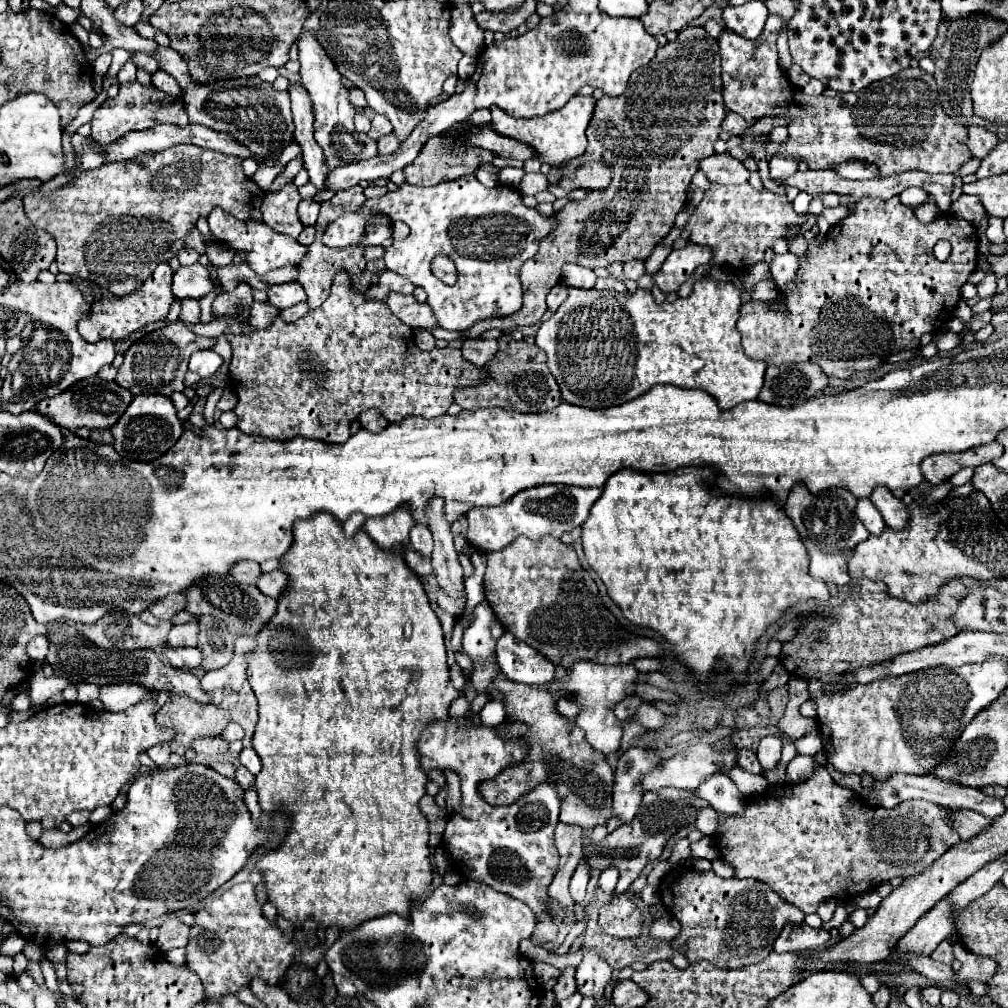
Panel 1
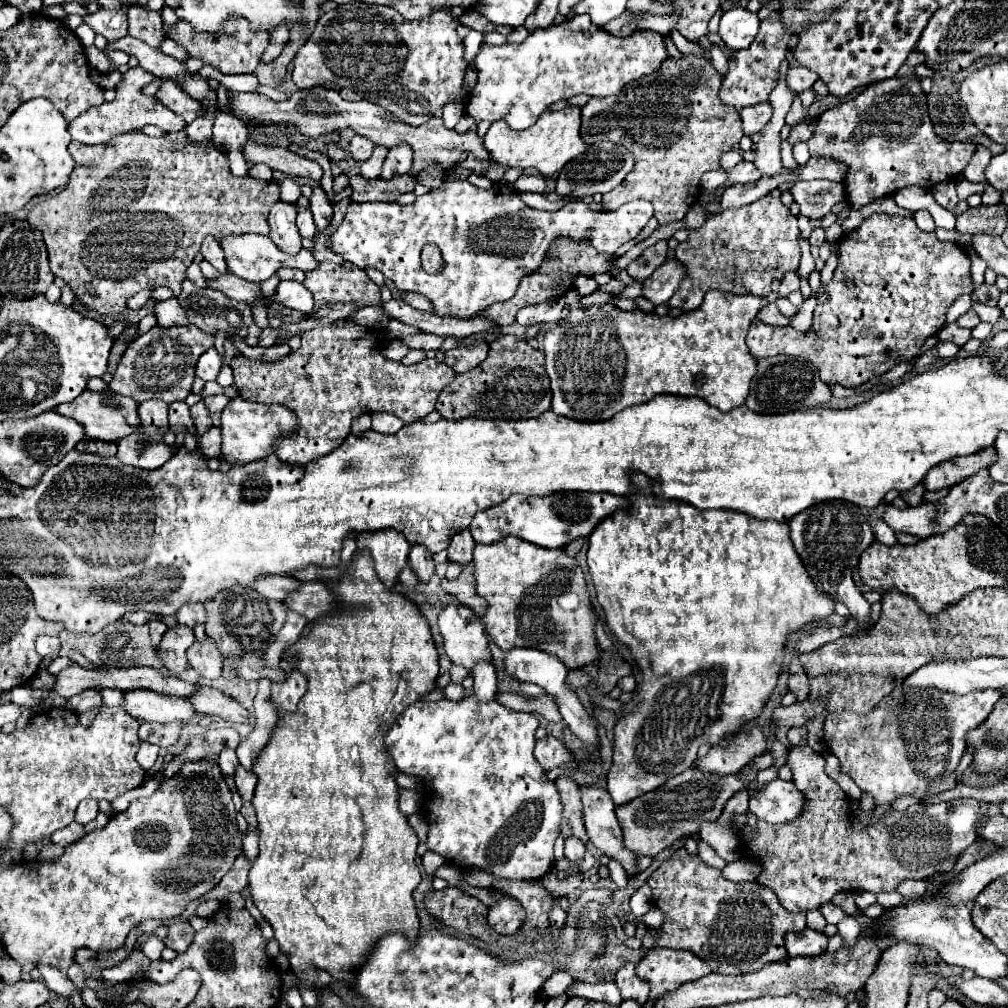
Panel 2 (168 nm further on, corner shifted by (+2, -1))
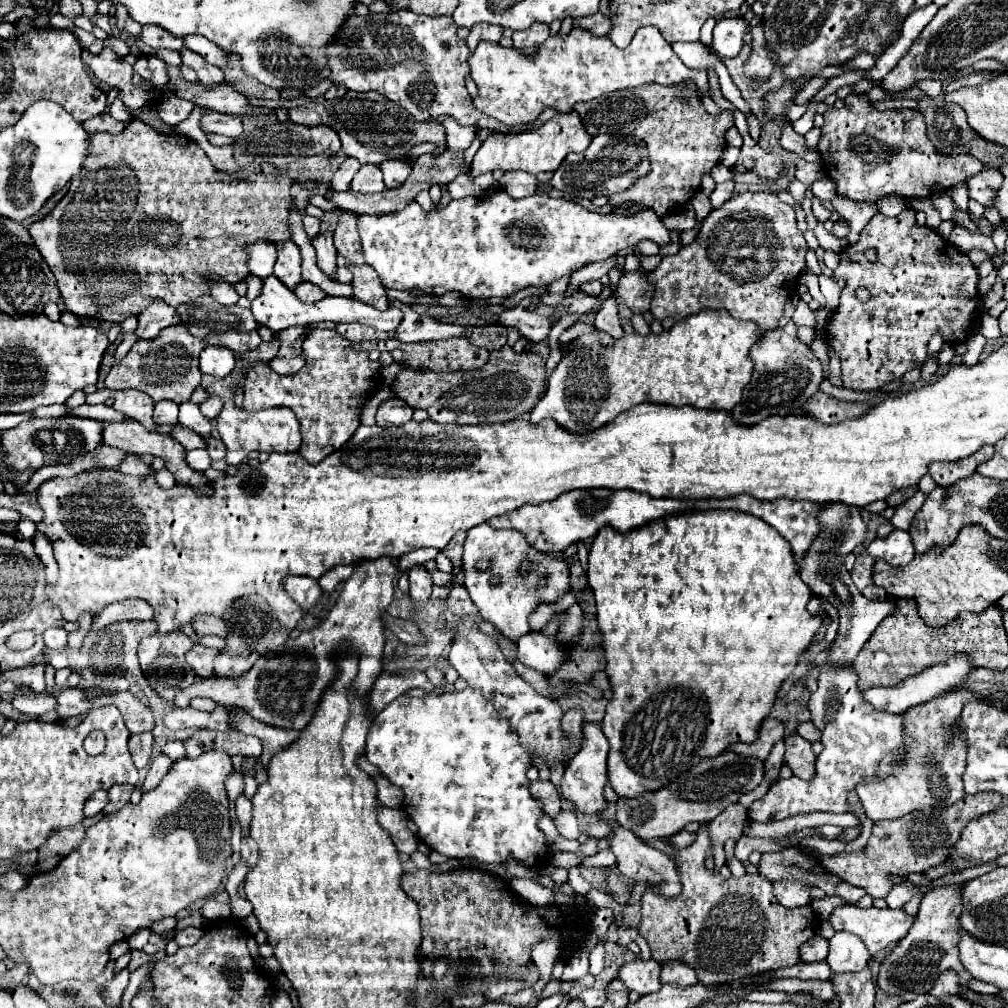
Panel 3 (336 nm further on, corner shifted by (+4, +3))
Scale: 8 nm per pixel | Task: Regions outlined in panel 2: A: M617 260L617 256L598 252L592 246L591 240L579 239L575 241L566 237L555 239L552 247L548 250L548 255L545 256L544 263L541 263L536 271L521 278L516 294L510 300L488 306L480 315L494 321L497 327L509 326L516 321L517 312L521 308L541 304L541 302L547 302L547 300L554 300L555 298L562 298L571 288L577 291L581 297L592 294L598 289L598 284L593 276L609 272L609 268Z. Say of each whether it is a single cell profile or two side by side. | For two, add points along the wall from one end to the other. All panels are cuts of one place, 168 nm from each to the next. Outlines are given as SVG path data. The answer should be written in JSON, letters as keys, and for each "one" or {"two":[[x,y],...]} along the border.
{"A":{"two":[[592,277],[579,273],[571,280],[571,287]]}}

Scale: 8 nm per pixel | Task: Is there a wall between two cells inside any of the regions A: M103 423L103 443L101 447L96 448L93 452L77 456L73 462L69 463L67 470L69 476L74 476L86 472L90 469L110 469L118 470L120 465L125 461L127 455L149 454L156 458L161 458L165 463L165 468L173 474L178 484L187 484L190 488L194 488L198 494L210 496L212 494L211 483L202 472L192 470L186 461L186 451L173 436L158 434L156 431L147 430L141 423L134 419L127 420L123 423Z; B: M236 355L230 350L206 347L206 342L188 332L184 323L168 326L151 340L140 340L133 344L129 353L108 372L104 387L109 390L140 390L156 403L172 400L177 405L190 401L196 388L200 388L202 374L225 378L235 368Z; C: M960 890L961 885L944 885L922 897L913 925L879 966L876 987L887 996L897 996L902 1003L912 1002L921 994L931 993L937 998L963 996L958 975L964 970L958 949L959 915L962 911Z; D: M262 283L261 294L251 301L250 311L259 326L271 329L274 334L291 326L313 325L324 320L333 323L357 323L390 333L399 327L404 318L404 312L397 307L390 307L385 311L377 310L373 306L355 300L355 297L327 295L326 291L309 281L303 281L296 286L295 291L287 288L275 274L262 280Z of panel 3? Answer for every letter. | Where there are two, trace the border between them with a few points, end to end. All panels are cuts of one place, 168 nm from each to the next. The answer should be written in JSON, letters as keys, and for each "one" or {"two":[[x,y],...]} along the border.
{"A":{"two":[[104,444],[118,447],[128,454]]},"B":{"two":[[206,347],[197,356],[199,370],[202,373]]},"C":{"two":[[957,973],[953,969],[944,971],[934,981],[931,992]]},"D":{"two":[[294,291],[294,295],[305,303],[316,302],[327,296]]}}

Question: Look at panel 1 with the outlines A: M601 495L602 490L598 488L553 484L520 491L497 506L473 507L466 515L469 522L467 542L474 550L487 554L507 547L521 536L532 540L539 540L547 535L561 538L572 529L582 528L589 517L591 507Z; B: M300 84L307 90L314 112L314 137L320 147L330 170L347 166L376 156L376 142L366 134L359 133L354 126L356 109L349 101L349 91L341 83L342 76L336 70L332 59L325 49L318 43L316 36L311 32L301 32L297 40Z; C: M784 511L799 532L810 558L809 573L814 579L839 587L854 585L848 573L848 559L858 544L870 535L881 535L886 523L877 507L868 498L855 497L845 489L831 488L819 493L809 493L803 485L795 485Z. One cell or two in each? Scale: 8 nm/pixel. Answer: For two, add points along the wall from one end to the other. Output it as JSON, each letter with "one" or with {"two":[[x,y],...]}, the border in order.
{"A":"one","B":"one","C":{"two":[[858,499],[854,513],[870,534]]}}

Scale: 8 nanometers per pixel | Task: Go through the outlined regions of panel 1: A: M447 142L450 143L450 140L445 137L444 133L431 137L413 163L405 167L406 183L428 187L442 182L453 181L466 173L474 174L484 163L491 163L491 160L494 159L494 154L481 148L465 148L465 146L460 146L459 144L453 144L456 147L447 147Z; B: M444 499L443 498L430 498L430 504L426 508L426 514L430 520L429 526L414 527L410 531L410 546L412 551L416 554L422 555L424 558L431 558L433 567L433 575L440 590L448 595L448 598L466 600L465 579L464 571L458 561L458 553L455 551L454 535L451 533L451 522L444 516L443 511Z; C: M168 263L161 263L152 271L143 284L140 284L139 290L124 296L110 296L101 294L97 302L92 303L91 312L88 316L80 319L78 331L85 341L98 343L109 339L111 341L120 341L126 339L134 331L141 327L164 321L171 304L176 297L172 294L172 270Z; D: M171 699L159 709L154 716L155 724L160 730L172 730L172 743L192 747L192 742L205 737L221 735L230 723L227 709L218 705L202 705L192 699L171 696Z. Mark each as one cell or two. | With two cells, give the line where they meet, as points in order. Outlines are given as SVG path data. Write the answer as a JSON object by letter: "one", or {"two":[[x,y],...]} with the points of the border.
{"A":"one","B":{"two":[[429,526],[433,541],[430,557]]},"C":"one","D":"one"}

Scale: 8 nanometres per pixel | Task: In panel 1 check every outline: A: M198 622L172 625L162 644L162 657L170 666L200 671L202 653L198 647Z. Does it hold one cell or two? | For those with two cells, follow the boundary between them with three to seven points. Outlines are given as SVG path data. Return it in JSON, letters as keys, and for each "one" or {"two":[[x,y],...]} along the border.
{"A":{"two":[[166,641],[174,646],[195,646]]}}

